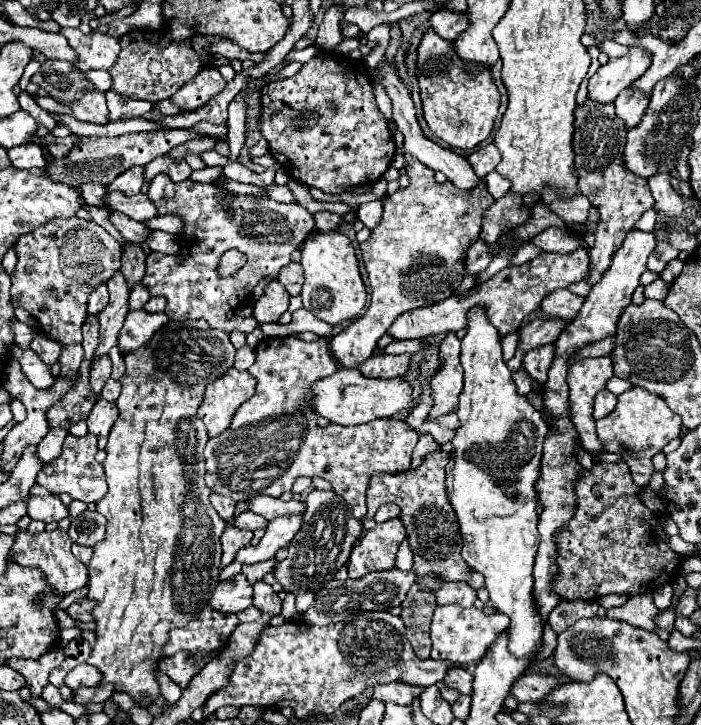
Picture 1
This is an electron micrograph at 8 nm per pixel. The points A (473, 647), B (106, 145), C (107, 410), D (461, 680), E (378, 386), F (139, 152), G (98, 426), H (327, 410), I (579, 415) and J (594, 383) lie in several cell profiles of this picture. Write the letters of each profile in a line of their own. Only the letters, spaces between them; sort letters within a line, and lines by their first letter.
A
B F
C G
D
E H
I J

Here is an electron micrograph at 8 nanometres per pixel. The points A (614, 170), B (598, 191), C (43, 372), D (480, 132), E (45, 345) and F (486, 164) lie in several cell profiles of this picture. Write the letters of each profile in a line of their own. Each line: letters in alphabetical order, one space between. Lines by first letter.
A B
C
D
E
F

